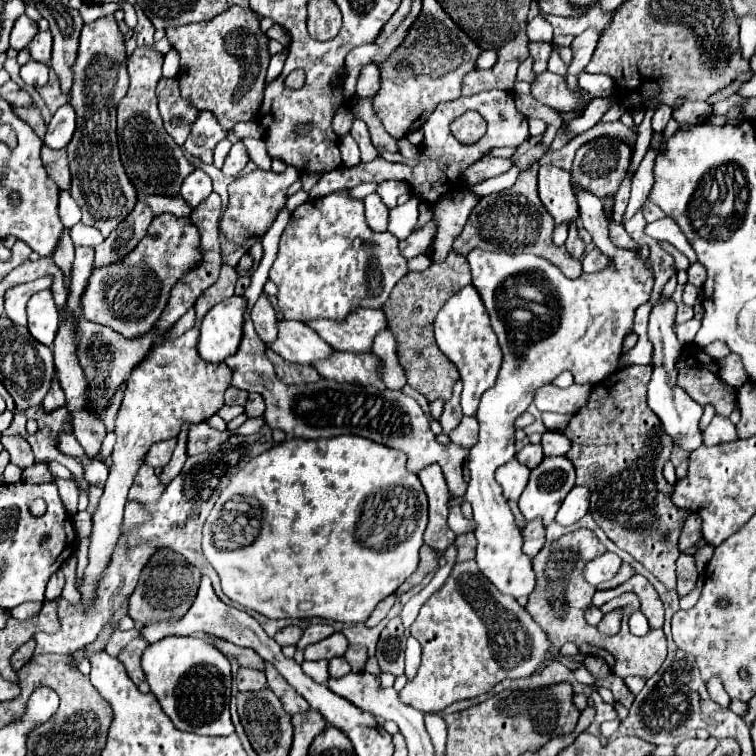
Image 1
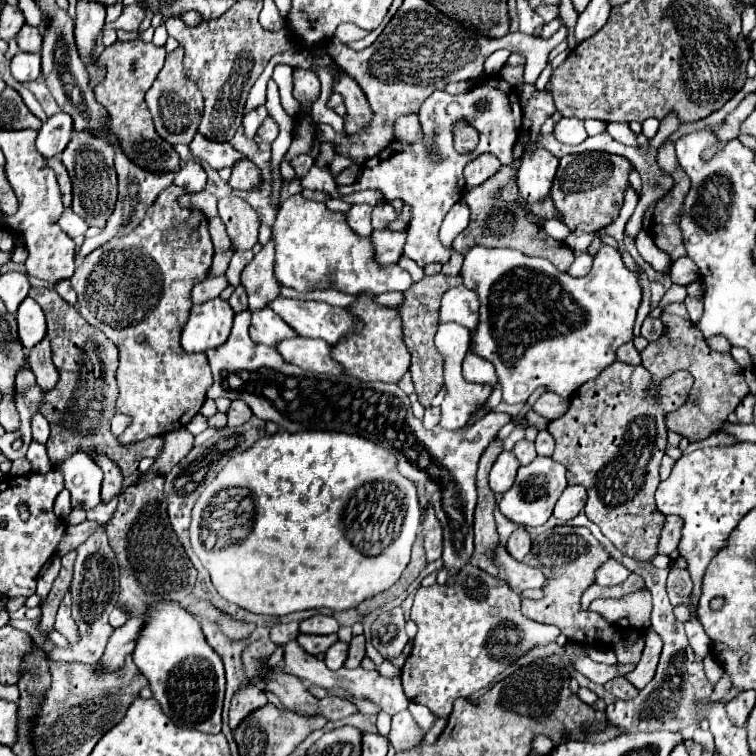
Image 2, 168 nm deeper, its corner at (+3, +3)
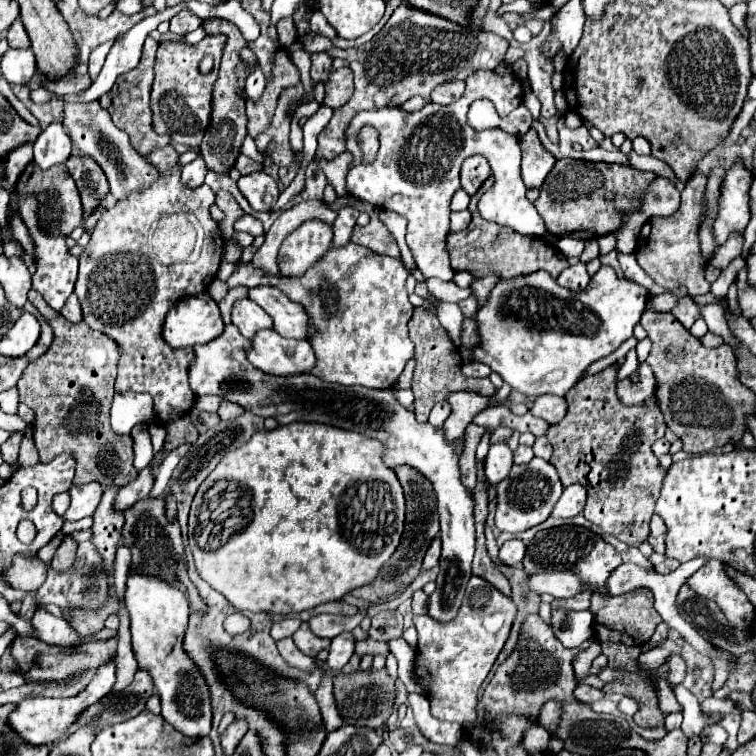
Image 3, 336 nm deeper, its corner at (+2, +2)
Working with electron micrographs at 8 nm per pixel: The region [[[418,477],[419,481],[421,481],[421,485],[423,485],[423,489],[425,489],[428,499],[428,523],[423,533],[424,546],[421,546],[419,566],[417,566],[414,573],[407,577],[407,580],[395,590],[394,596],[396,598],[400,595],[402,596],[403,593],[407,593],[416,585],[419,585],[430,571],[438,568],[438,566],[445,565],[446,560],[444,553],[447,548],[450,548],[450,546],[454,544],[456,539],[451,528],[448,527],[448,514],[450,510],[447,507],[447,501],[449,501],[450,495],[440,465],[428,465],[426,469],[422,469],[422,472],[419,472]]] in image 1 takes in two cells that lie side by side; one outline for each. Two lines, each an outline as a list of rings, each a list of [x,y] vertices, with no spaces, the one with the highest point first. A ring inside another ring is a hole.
[[[439,464],[428,465],[419,472],[418,477],[428,499],[428,523],[423,533],[424,546],[431,547],[432,552],[439,554],[438,566],[442,566],[446,562],[446,549],[450,548],[456,539],[448,527],[450,510],[447,501],[450,495]]]
[[[421,546],[419,566],[417,566],[414,573],[407,577],[407,580],[395,590],[394,596],[398,598],[400,595],[402,596],[403,593],[407,593],[410,589],[419,585],[430,571],[438,568],[438,558],[439,554],[432,552],[431,547]]]

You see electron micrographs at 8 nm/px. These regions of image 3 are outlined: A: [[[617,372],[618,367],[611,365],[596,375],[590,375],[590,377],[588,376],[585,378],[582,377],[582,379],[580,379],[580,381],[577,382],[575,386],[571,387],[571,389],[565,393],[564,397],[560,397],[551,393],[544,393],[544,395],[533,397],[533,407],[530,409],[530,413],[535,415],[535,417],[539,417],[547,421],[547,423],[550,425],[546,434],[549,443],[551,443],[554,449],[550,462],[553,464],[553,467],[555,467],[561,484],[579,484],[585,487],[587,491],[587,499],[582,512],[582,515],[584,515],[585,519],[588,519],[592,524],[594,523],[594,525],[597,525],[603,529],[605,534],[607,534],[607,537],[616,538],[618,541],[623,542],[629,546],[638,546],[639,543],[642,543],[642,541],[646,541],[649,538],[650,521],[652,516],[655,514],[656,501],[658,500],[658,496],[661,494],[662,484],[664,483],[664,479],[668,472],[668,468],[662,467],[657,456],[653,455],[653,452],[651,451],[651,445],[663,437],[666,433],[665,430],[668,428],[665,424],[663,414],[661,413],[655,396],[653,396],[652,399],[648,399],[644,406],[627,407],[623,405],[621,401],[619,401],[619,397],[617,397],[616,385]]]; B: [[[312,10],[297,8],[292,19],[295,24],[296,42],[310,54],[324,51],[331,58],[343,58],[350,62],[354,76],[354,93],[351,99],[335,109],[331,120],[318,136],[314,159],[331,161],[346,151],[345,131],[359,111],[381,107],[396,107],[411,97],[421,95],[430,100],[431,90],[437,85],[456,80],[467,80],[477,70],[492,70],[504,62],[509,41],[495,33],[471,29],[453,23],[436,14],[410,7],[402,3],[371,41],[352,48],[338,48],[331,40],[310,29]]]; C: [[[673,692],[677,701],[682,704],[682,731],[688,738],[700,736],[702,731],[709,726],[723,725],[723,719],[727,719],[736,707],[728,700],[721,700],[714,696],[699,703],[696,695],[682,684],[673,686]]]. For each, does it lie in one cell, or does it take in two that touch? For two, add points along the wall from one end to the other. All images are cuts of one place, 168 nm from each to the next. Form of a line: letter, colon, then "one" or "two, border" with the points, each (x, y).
A: two, border (564, 397), (567, 406), (566, 413), (561, 420), (550, 425)
B: one
C: two, border (701, 703), (700, 705), (705, 713), (715, 712), (722, 719)

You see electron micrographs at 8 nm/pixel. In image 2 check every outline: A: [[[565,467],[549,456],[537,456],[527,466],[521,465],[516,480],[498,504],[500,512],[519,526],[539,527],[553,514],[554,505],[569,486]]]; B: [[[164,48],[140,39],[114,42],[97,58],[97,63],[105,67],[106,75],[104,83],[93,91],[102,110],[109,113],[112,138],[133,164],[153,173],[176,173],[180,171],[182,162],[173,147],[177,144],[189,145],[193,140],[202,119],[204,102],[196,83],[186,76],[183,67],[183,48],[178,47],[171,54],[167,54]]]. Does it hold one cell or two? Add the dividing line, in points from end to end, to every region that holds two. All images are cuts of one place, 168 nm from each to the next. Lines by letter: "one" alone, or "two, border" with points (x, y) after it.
A: one
B: two, border (167, 54), (163, 66), (145, 92), (144, 99), (151, 114), (155, 131), (173, 146)

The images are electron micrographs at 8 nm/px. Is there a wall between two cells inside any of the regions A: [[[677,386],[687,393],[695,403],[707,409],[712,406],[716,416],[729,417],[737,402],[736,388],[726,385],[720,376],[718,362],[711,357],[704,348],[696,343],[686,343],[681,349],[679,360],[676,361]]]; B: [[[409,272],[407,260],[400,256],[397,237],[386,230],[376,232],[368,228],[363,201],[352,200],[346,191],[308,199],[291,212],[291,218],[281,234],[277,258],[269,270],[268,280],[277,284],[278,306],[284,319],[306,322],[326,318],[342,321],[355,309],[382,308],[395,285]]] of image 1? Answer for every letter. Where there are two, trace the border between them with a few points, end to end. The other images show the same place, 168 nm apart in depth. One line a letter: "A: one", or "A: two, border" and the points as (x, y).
A: one
B: one

